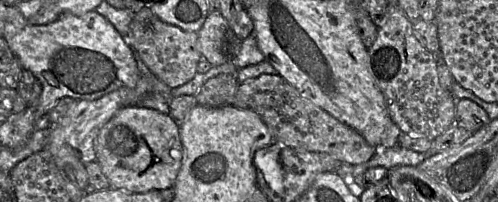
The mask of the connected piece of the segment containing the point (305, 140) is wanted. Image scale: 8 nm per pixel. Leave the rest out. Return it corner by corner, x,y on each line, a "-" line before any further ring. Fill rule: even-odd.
277,73
263,74
240,83
233,105
257,113
270,130
274,142
298,150
328,154
341,165
365,163
377,152
377,148
368,144
357,131
304,98

